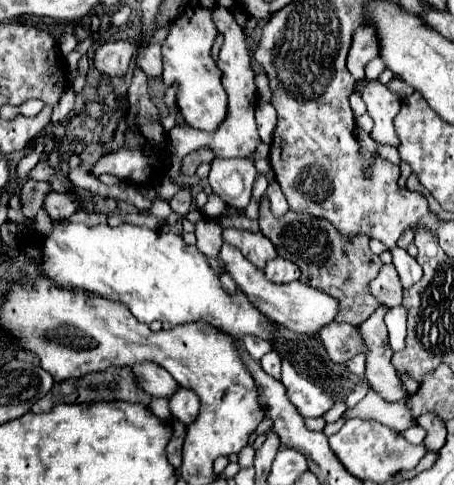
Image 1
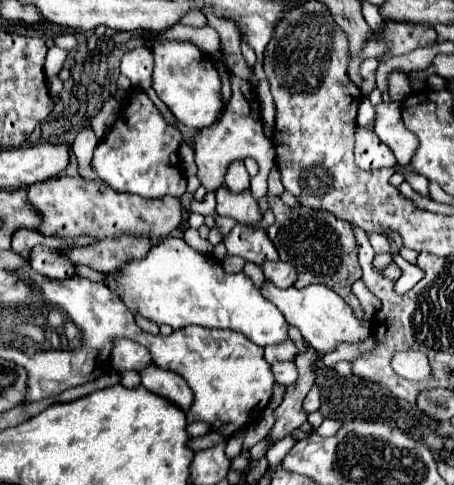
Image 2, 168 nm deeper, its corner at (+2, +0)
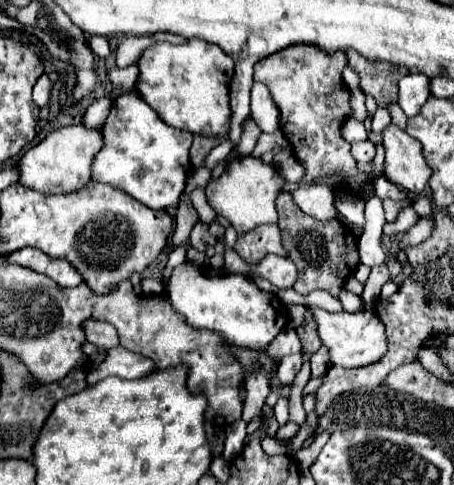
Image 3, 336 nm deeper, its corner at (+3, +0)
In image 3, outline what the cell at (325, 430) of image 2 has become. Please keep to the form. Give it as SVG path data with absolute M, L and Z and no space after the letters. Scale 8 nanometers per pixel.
M328 430L322 432L316 440L306 449L300 449L296 452L294 460L298 463L300 469L309 469L309 467L314 463L316 457L319 455L320 451L327 443L331 436L331 432Z

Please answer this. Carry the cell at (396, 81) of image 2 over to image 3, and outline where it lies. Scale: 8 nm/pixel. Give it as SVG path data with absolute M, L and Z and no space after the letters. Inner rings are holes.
M348 49L348 65L362 77L360 87L364 93L370 93L378 105L388 105L398 99L398 81L400 77L408 75L406 67L390 69L384 63L374 63L362 57L358 51ZM384 65L384 67L382 67ZM382 67L382 69L380 69Z

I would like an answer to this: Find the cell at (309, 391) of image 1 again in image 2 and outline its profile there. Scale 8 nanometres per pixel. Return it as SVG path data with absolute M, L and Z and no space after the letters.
M163 239L151 247L145 259L129 261L119 275L109 275L107 285L127 301L133 313L139 311L157 325L165 323L173 329L187 325L231 329L245 333L257 345L275 345L287 339L283 313L261 295L245 273L227 273L213 255L191 249L183 239Z

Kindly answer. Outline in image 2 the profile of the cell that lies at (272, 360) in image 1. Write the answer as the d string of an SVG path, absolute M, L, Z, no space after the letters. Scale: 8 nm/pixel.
M293 361L291 363L275 363L273 375L279 385L291 385L297 381L297 367Z

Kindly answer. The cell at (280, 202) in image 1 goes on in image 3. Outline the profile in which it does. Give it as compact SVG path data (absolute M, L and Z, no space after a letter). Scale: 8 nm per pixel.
M324 185L294 189L292 199L310 217L316 217L316 219L322 219L322 221L336 219L338 209L334 205L334 193Z

